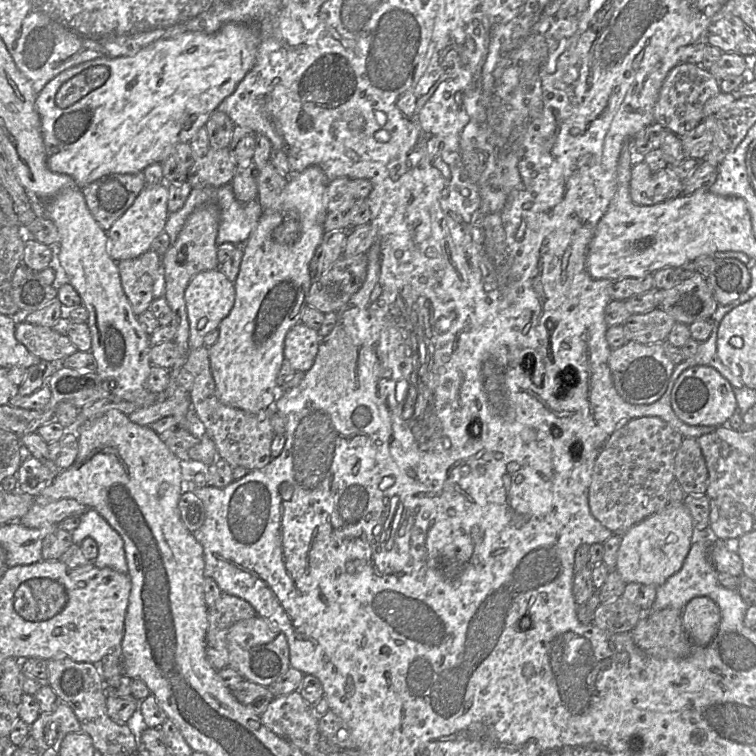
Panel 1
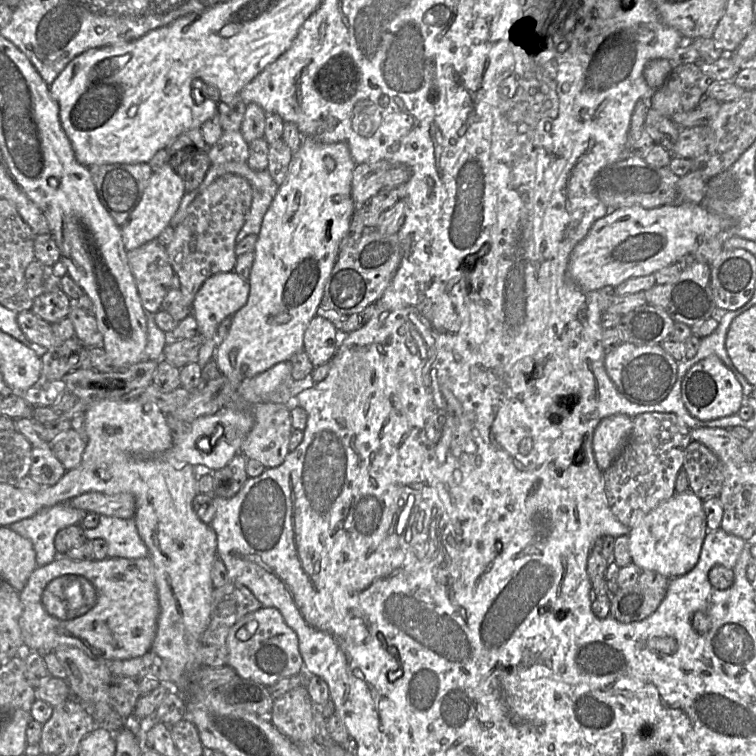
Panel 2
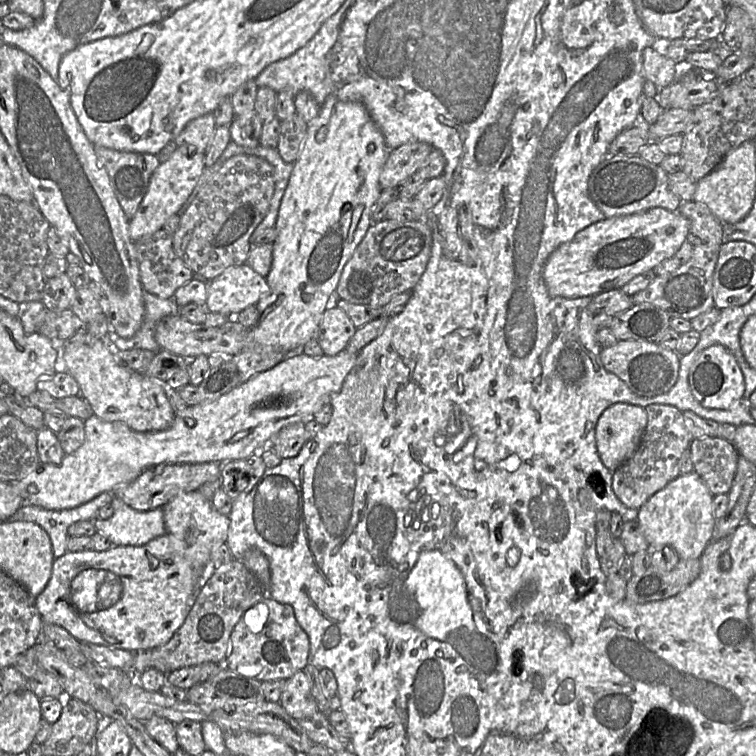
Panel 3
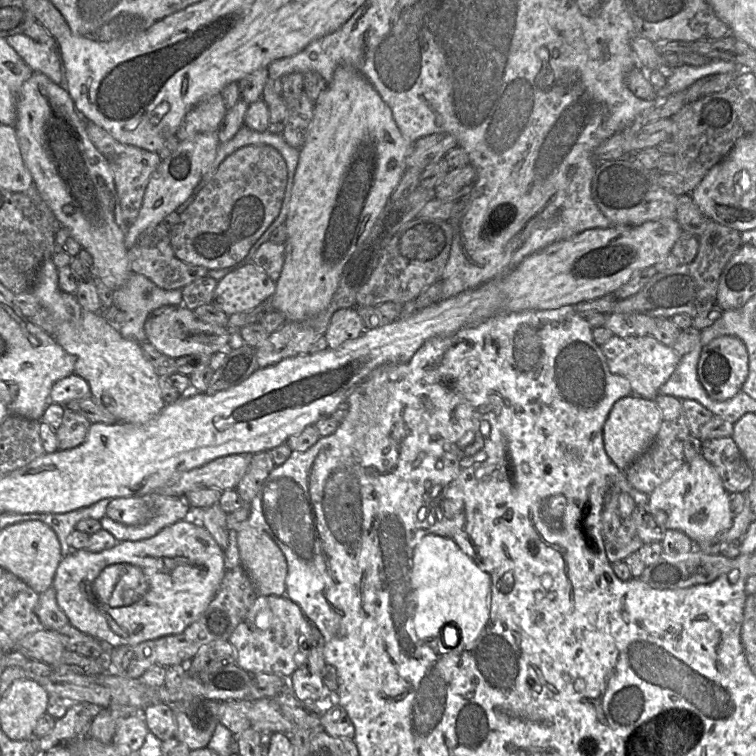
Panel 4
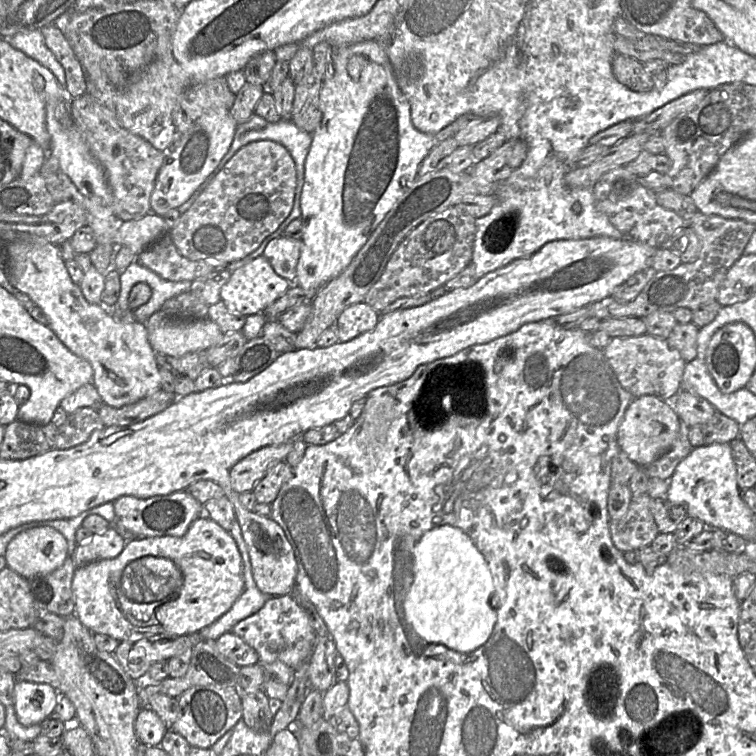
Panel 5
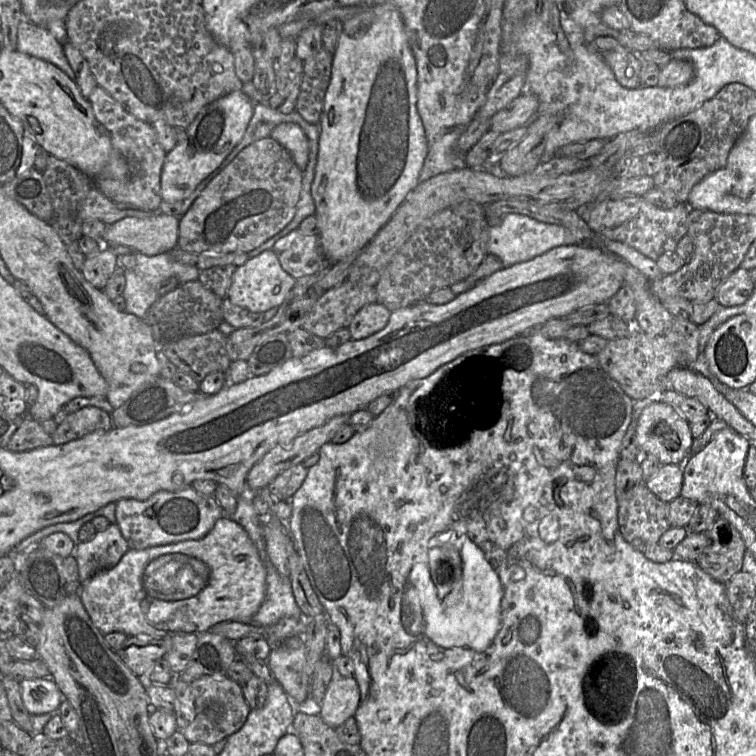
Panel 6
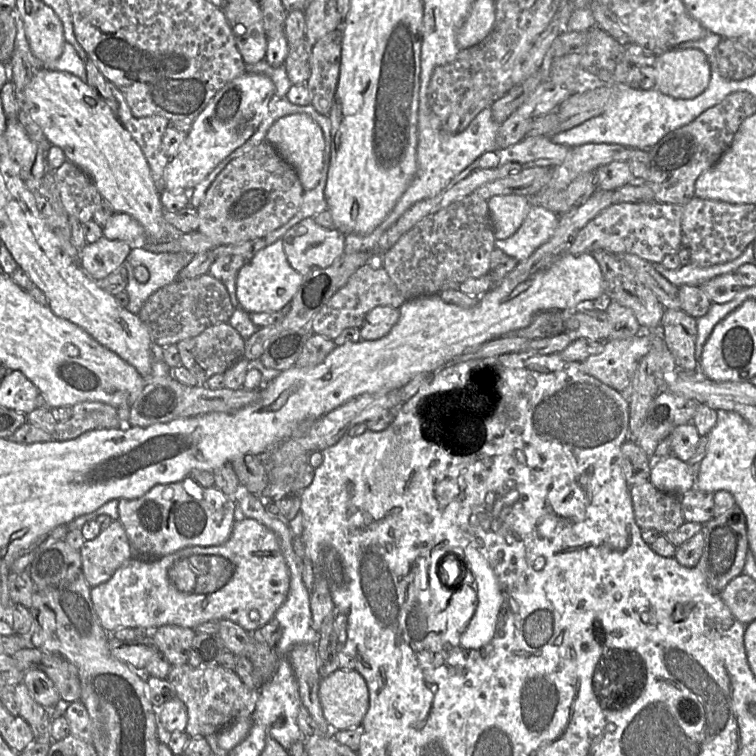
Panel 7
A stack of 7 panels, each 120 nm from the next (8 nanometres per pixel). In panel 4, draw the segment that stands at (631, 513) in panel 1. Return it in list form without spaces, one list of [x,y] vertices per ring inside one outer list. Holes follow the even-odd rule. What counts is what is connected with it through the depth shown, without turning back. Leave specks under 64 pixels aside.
[[[658,395],[655,402],[661,412],[661,427],[651,446],[640,455],[626,470],[624,476],[628,484],[635,490],[651,494],[658,486],[667,481],[684,463],[683,448],[690,435],[687,419],[680,399]]]

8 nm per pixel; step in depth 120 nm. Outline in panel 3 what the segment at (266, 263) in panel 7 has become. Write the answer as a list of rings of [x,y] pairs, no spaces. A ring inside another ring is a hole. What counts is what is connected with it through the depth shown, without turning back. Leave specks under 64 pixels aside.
[[[249,265],[226,269],[208,283],[205,308],[208,312],[236,315],[267,294],[266,279]]]

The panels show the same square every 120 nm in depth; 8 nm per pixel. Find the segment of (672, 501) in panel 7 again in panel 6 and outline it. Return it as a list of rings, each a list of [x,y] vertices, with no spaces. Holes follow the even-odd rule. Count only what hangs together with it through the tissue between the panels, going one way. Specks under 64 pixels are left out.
[[[645,483],[637,487],[626,498],[618,501],[618,525],[623,538],[631,543],[636,538],[646,543],[658,543],[661,536],[671,528],[668,521],[669,505],[654,495]]]

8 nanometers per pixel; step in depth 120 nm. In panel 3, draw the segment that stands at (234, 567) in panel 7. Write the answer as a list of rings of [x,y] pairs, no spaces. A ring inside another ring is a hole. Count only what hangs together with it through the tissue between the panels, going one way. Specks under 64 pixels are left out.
[[[164,534],[142,546],[112,546],[106,551],[66,552],[53,562],[51,577],[45,589],[35,597],[35,606],[43,623],[52,623],[65,628],[79,642],[92,643],[123,649],[131,652],[145,651],[165,644],[185,621],[195,602],[204,570],[195,568],[182,554],[182,543],[168,534]]]

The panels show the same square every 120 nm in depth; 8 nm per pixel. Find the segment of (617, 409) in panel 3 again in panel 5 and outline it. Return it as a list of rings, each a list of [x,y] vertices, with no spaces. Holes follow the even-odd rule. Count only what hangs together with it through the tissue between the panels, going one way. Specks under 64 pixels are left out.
[[[651,395],[636,397],[629,404],[618,427],[619,449],[639,467],[647,466],[671,448],[678,436],[680,425],[680,418],[670,401]]]

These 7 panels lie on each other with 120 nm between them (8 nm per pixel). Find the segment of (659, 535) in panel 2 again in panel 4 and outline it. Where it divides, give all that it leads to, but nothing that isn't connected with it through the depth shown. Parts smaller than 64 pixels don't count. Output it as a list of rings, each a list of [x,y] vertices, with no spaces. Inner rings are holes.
[[[701,454],[690,461],[684,461],[667,481],[648,496],[648,505],[667,515],[664,528],[684,532],[694,544],[728,530],[735,516],[730,507],[729,493],[719,474]]]

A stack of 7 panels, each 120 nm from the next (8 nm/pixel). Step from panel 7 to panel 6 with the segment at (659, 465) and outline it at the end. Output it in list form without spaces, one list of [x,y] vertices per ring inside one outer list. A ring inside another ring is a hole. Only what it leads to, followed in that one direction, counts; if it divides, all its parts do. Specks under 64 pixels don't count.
[[[685,463],[661,464],[655,475],[645,482],[648,489],[666,503],[678,498],[683,485]]]

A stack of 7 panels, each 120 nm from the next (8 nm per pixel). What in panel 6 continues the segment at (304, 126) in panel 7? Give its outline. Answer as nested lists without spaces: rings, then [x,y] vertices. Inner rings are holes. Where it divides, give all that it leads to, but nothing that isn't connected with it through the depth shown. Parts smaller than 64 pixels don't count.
[[[280,123],[271,131],[270,138],[279,142],[290,153],[301,171],[305,170],[309,159],[309,142],[298,124]]]

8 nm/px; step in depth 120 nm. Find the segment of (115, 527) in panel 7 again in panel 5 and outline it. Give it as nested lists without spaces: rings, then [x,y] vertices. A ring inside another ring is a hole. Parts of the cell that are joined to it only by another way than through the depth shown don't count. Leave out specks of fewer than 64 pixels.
[[[112,524],[105,531],[95,533],[89,540],[79,544],[72,559],[77,567],[100,560],[113,559],[123,551],[126,543],[127,541]]]

